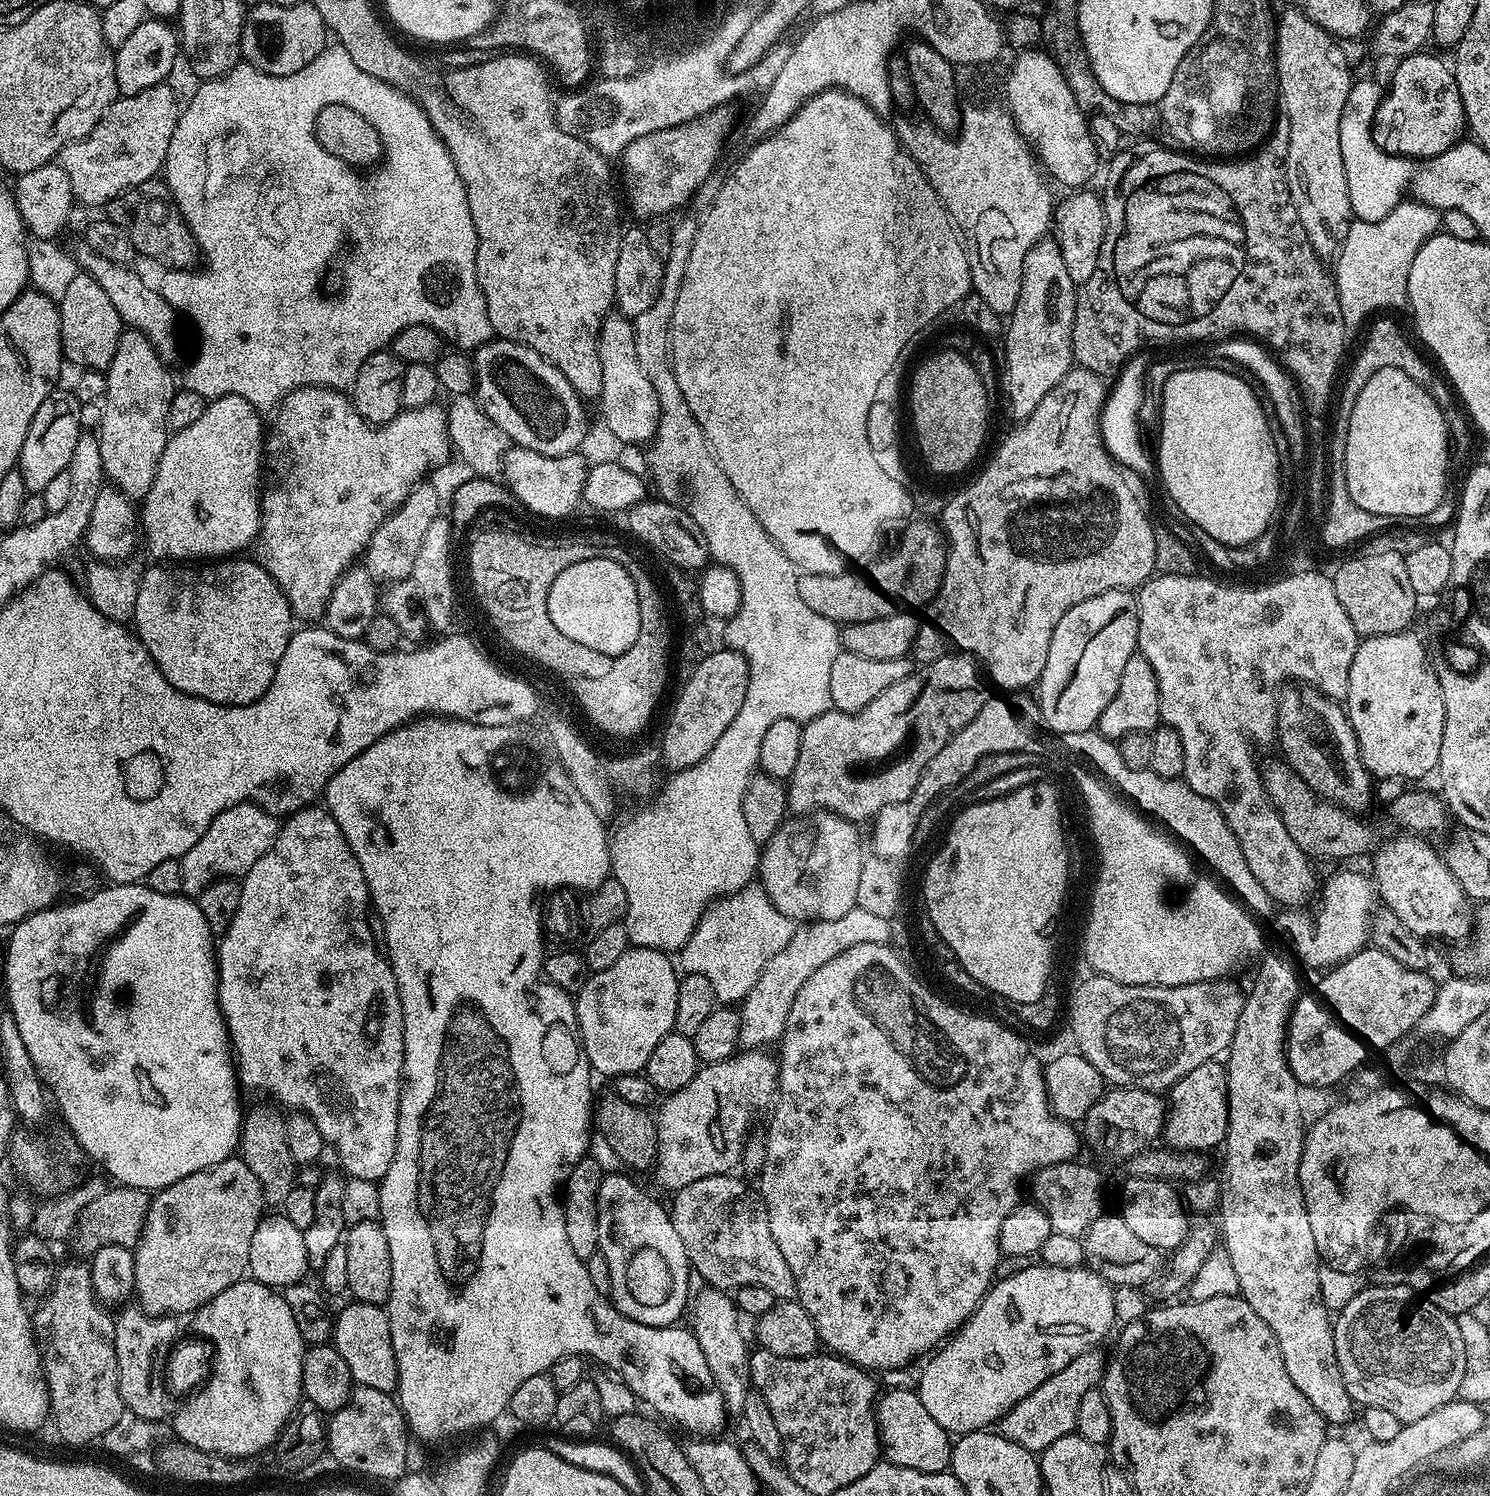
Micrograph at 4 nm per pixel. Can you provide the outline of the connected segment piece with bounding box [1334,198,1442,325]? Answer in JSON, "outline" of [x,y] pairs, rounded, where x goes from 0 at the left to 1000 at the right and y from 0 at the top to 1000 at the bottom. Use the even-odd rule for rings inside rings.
{"outline":[[[947,132],[940,134],[930,146],[925,146],[925,148],[908,146],[903,159],[899,162],[899,168],[895,172],[895,186],[901,213],[911,214],[915,217],[923,210],[920,209],[926,206],[942,207],[945,203],[946,175],[949,175],[949,170],[952,170],[953,164],[964,157],[967,152],[967,140]]]}

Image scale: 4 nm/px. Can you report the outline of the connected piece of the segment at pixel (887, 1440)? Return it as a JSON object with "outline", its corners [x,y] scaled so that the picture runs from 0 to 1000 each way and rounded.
{"outline":[[[599,928],[588,936],[588,953],[591,957],[593,975],[600,980],[619,984],[636,984],[639,977],[640,961],[619,940],[617,930]]]}

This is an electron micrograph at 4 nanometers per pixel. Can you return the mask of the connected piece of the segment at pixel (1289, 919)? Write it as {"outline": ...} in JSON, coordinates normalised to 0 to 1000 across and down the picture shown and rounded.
{"outline":[[[897,583],[889,591],[888,589],[883,604],[883,610],[881,612],[875,607],[860,609],[862,610],[857,614],[856,620],[862,623],[862,627],[867,630],[866,636],[876,648],[891,648],[896,647],[919,630],[921,614],[925,607],[925,597],[920,585]]]}

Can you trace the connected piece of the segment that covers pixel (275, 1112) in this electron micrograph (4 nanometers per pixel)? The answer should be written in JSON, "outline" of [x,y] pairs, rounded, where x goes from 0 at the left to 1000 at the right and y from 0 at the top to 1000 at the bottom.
{"outline":[[[185,737],[172,738],[164,743],[161,752],[160,775],[168,779],[170,787],[177,796],[178,805],[190,805],[195,795],[200,793],[200,779],[197,777],[197,771],[195,771],[195,766],[192,764],[192,746]]]}

